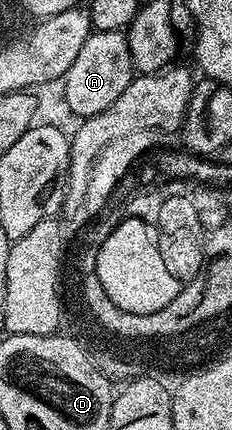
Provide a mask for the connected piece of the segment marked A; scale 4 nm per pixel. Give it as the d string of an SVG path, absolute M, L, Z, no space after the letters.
M91 31L84 46L80 46L80 54L76 54L76 62L72 62L72 66L66 71L61 87L63 86L62 92L66 95L66 104L70 107L71 114L85 118L108 110L108 106L112 106L112 102L116 102L116 98L124 94L135 75L126 32Z

